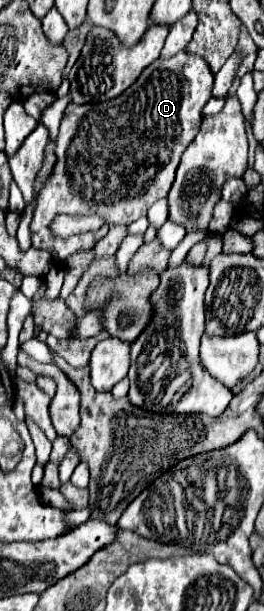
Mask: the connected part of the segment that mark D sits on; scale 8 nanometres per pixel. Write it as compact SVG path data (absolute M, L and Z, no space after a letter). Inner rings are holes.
M177 53L169 59L157 59L141 77L125 89L119 97L111 101L103 101L97 105L75 105L69 103L61 121L61 131L57 137L57 163L51 171L49 181L37 195L37 209L31 221L31 237L33 247L37 249L51 249L51 255L57 263L65 261L69 255L77 251L93 249L99 239L107 235L109 225L129 225L139 217L147 215L147 209L161 197L167 197L173 181L175 171L181 161L183 151L197 135L201 125L201 109L211 97L213 75L209 65L205 65L203 57ZM57 215L101 215L105 217L105 225L99 231L83 233L61 241L61 237L51 235L51 221Z

